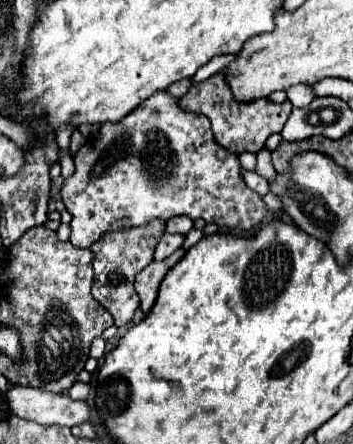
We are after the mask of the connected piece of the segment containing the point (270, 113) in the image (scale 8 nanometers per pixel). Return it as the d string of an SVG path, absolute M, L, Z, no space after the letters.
M221 72L213 74L205 82L193 84L191 90L179 100L179 104L185 110L205 114L211 120L215 140L223 148L227 148L235 154L239 154L239 152L259 152L265 146L265 140L271 134L283 130L283 124L285 124L285 120L287 120L287 116L291 114L291 108L293 108L289 100L283 102L283 104L275 104L269 98L259 98L259 100L253 100L253 102L237 102L231 88L225 82L225 76Z

